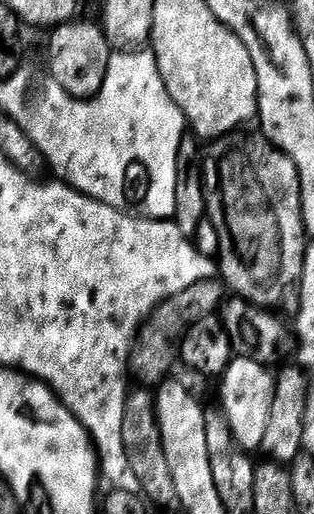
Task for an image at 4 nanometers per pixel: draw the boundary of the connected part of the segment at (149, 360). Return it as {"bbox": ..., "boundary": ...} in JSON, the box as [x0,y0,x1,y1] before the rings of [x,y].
{"bbox":[138,280,226,387],"boundary":[[[219,280],[199,281],[194,287],[186,287],[178,295],[166,299],[144,322],[138,334],[138,357],[140,353],[140,382],[144,387],[156,387],[169,376],[172,364],[178,361],[178,343],[183,341],[189,327],[217,312],[226,289]]]}

